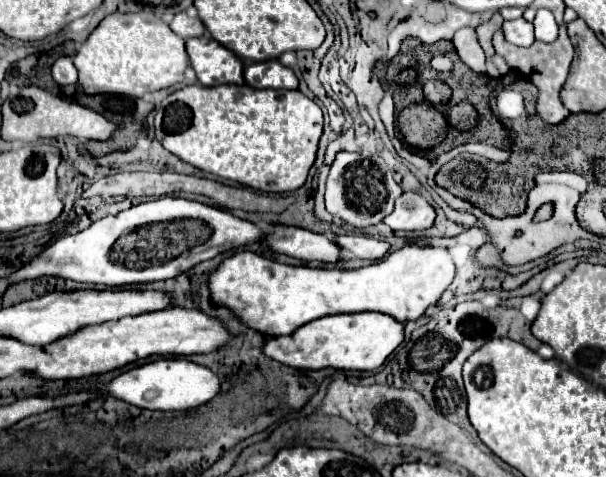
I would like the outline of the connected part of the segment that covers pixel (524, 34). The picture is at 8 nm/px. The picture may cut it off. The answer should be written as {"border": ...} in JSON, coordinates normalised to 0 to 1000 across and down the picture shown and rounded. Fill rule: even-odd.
{"border":[[[868,40],[832,44],[828,65],[832,65],[832,82],[855,99],[873,99],[883,86],[880,50]]]}

